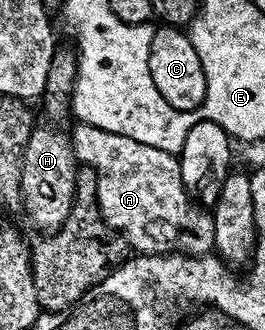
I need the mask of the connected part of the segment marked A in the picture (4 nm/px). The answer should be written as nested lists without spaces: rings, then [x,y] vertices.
[[[76,123],[74,127],[69,135],[76,161],[95,172],[99,215],[127,239],[136,253],[165,256],[175,249],[189,256],[205,256],[214,249],[212,213],[202,212],[189,195],[174,151],[166,152],[163,146],[145,146],[97,126]]]

